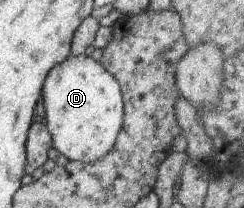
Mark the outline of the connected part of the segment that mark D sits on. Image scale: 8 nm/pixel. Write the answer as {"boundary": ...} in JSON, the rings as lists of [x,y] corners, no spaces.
{"boundary":[[[86,55],[67,56],[45,75],[42,82],[44,124],[52,147],[68,161],[92,163],[112,148],[120,131],[123,101],[118,82],[99,62]]]}

